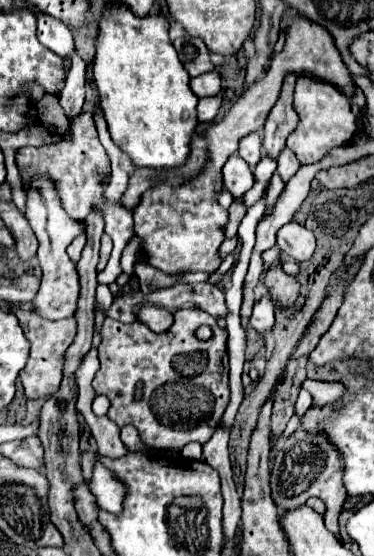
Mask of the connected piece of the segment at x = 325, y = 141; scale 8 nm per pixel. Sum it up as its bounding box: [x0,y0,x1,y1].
[286,77,356,165]

